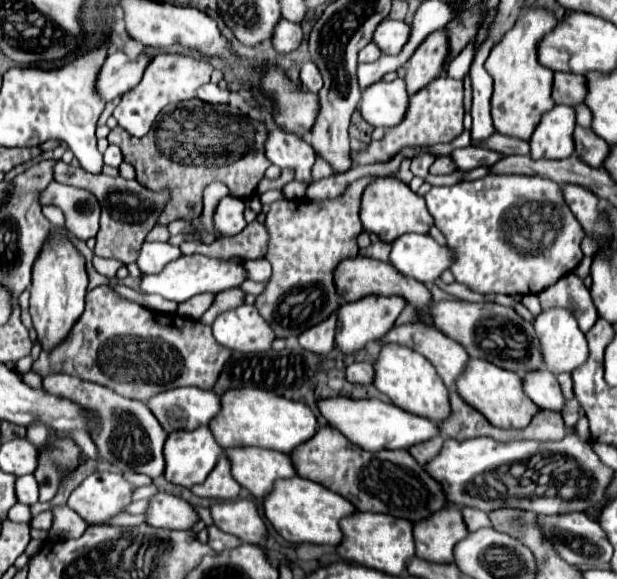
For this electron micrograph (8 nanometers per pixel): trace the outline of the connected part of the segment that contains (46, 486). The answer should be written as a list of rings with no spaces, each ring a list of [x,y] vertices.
[[[50,436],[48,446],[50,448],[40,454],[40,462],[34,472],[40,486],[40,498],[38,498],[40,502],[48,502],[54,498],[54,494],[58,492],[62,474],[66,470],[78,468],[78,456],[82,452],[68,436],[64,438]]]

